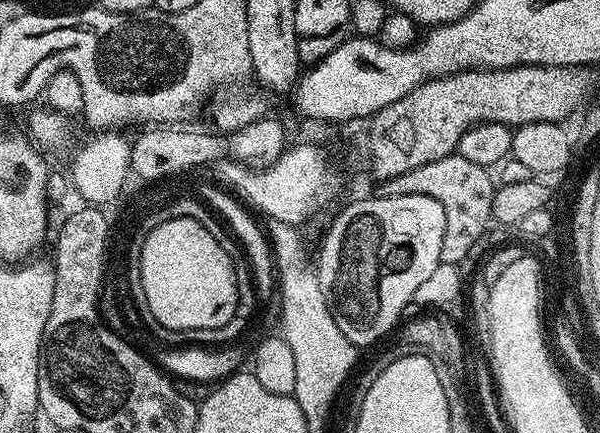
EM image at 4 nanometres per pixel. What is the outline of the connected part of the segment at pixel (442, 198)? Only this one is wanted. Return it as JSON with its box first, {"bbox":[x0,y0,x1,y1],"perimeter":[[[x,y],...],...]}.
{"bbox":[381,152,497,263],"perimeter":[[[457,152],[441,156],[441,160],[429,160],[429,164],[421,164],[421,168],[409,168],[409,172],[401,172],[399,176],[382,179],[381,186],[387,189],[384,191],[388,195],[429,196],[445,208],[445,236],[441,240],[440,262],[459,263],[469,248],[486,235],[487,222],[492,221],[491,204],[497,189],[492,171],[481,164],[470,163]]]}

